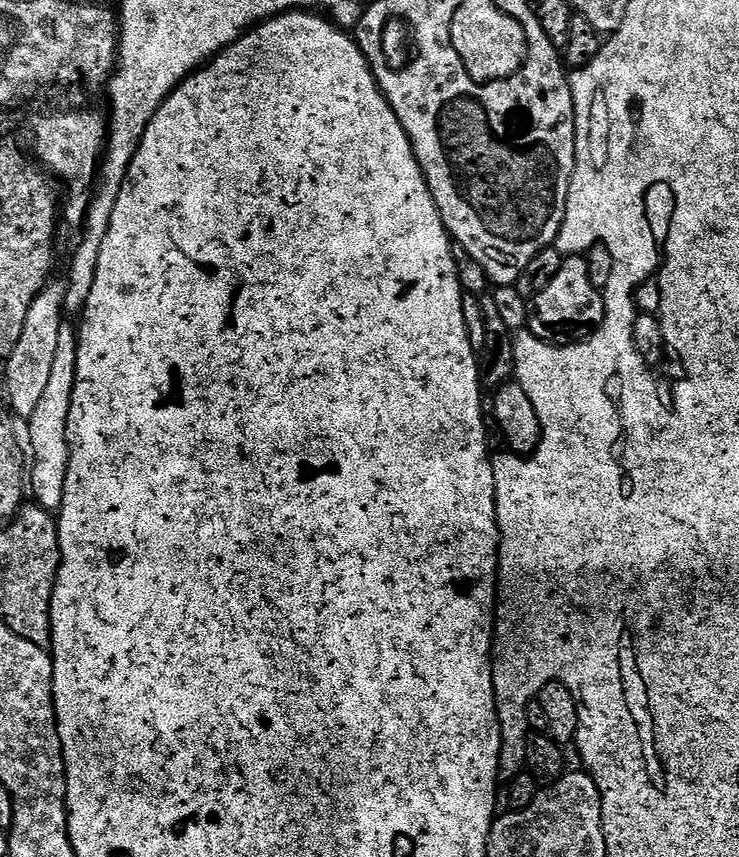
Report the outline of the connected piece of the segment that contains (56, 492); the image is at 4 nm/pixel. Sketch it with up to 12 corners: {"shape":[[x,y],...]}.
{"shape":[[64,323],[38,410],[12,420],[30,492],[59,513],[78,332]]}

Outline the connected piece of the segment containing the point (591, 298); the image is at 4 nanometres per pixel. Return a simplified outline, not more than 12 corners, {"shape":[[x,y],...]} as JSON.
{"shape":[[572,254],[530,300],[527,331],[578,344],[600,329],[604,293]]}

